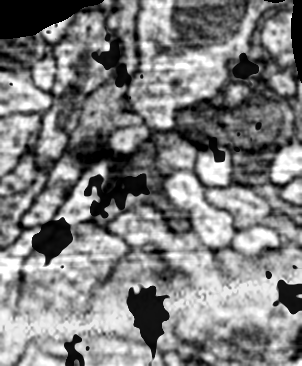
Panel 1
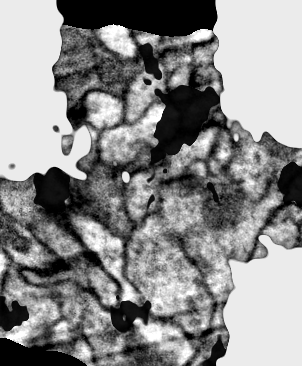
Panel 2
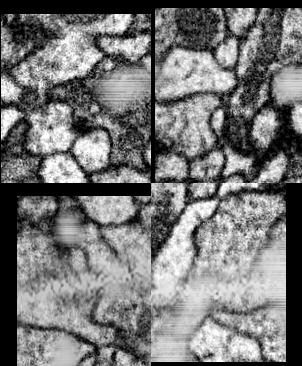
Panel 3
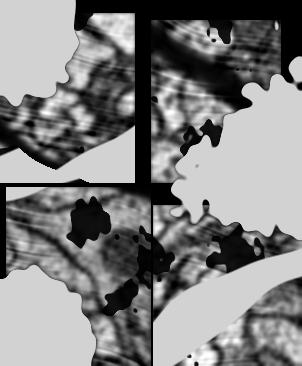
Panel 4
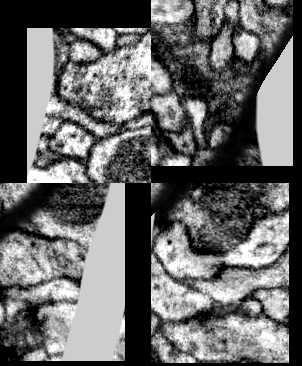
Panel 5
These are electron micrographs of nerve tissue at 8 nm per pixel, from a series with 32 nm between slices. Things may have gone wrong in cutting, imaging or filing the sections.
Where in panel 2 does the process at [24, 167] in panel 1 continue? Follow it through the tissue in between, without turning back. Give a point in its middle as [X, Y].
[72, 298]

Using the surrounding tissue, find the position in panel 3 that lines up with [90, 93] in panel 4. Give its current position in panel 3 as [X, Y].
[227, 145]

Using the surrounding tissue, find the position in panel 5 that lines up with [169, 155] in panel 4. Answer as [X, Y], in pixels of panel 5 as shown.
[121, 57]

